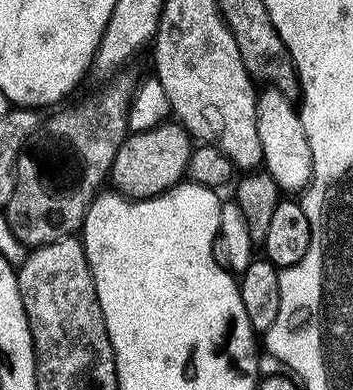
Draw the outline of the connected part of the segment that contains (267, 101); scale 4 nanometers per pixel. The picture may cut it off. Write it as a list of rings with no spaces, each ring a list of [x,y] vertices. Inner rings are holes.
[[[275,87],[267,88],[258,98],[258,126],[260,127],[260,145],[264,147],[264,169],[276,179],[283,194],[298,195],[310,186],[314,177],[312,147],[304,131],[301,112],[295,102]]]

